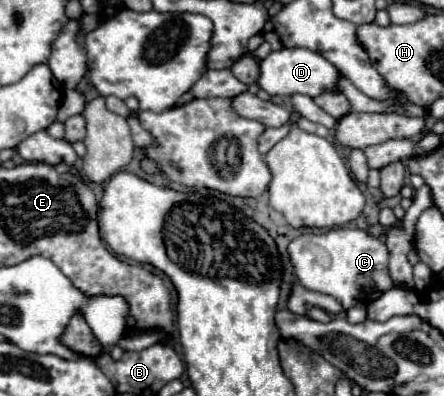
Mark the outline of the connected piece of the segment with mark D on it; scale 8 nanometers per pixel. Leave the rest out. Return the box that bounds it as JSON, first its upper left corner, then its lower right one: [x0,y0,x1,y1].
[258,49,342,97]

